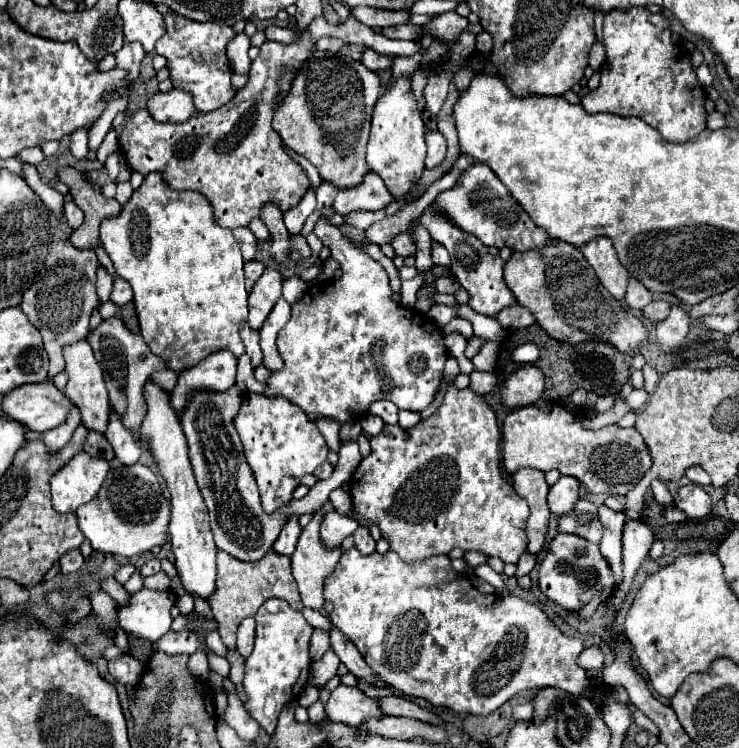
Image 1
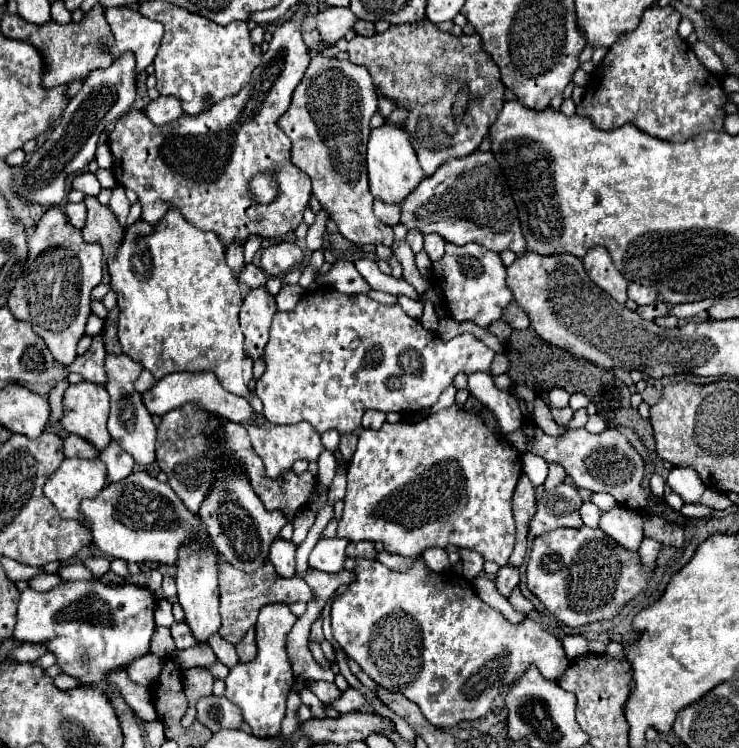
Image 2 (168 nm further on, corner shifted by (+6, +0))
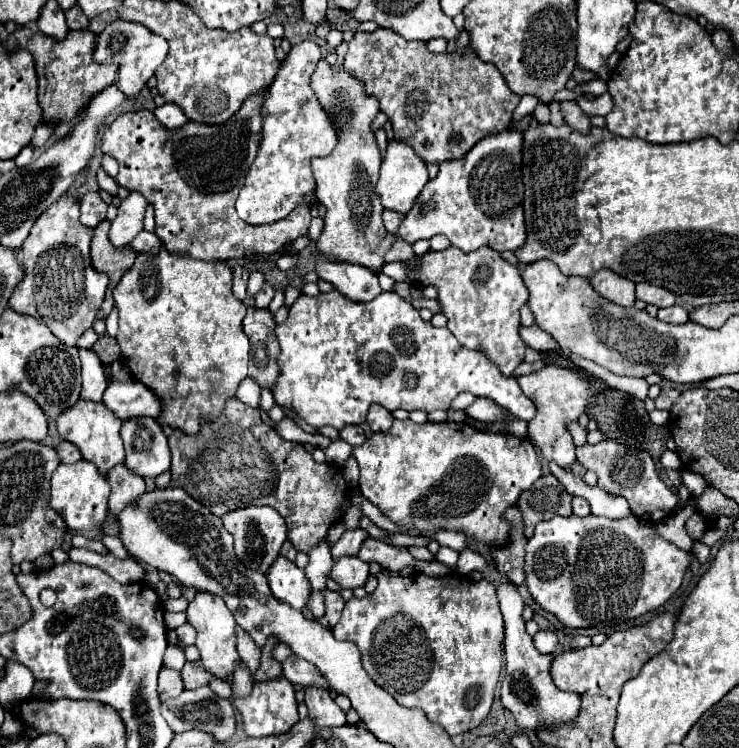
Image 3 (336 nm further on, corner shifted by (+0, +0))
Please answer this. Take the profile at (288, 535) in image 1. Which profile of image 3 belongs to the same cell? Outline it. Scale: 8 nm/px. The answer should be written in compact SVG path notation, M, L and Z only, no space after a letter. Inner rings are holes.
M278 556L274 560L274 564L270 566L266 578L268 578L272 594L278 600L290 604L292 608L296 608L300 612L308 606L308 602L312 598L312 586L308 582L306 574L294 562L290 562L284 556Z

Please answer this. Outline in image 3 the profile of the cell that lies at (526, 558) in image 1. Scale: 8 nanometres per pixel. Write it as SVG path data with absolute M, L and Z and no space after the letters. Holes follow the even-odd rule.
M508 578L502 582L494 582L496 596L500 600L500 610L504 616L504 652L506 652L506 678L504 686L500 688L502 704L506 710L510 710L516 718L516 726L520 732L538 732L542 728L558 728L566 724L574 724L578 720L580 712L580 694L576 692L562 692L554 686L550 676L550 666L554 656L552 654L540 654L534 644L532 636L524 628L524 600L518 592L518 586L512 584Z

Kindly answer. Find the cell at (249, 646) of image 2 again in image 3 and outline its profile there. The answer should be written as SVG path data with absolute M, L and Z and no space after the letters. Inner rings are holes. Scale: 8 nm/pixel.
M270 636L268 640L266 640L266 644L262 646L262 658L260 658L260 666L258 666L258 670L256 670L256 674L254 674L254 678L256 680L270 680L270 678L278 678L278 674L282 674L282 664L280 662L276 662L274 660L274 656L272 656L272 652L274 652L274 646L276 646L278 642L276 642L276 638L274 636Z

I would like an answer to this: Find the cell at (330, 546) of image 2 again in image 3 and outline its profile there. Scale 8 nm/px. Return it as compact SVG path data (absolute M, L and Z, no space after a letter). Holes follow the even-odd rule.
M340 556L334 562L330 576L340 584L340 588L364 586L368 578L368 564L356 556Z

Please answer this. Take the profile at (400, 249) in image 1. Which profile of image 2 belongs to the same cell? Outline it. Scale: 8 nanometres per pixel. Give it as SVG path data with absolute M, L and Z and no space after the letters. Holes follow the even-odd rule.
M316 56L310 60L310 66L302 78L302 82L296 86L292 94L292 104L284 116L280 116L278 124L286 132L286 136L292 140L292 162L310 176L312 180L312 194L322 204L322 210L328 212L328 216L336 222L338 232L354 242L354 244L384 244L392 246L394 232L390 226L384 226L374 214L372 214L372 202L374 196L370 194L368 186L368 174L364 166L364 150L368 142L368 122L372 114L376 112L378 96L374 92L372 78L364 66L356 66L348 60L336 60L326 56Z

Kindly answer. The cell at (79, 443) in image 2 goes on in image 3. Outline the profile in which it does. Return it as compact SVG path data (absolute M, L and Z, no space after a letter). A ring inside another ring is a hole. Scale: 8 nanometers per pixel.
M62 442L58 446L58 456L60 456L62 462L78 462L78 460L82 460L82 452L72 442Z

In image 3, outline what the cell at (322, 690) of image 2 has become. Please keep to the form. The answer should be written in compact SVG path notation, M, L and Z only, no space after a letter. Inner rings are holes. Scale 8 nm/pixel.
M290 656L288 660L282 662L284 668L284 676L292 682L292 684L300 684L300 686L312 686L312 688L330 688L330 684L326 682L326 678L314 668L314 664Z

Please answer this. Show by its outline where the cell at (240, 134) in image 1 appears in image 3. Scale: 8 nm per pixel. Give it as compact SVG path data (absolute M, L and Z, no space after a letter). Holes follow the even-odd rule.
M268 88L248 96L242 108L224 124L198 124L188 120L180 128L164 128L150 110L126 112L120 114L104 132L102 136L102 152L116 158L120 172L116 182L126 190L138 190L152 206L156 218L156 236L162 240L168 252L174 254L188 254L198 260L232 260L242 258L248 252L258 256L268 256L278 252L284 242L296 240L304 236L310 226L310 208L308 204L296 206L286 218L280 222L270 222L262 226L250 226L242 222L236 214L236 198L244 186L246 170L254 162L260 144L262 144L262 106L266 100Z

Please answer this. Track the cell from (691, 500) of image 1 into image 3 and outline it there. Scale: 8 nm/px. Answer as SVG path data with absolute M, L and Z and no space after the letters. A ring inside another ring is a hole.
M682 470L682 482L688 488L688 492L690 492L692 498L698 498L708 488L708 484L702 478L702 474L690 472L690 470Z

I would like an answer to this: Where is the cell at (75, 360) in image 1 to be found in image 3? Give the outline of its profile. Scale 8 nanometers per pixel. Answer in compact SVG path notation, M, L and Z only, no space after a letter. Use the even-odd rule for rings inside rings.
M80 400L72 408L64 410L56 418L58 432L64 440L76 444L84 456L84 460L90 460L98 466L102 474L106 474L112 466L118 462L124 462L124 446L120 438L120 418L116 418L114 412L106 408L104 402L90 402L90 400Z

